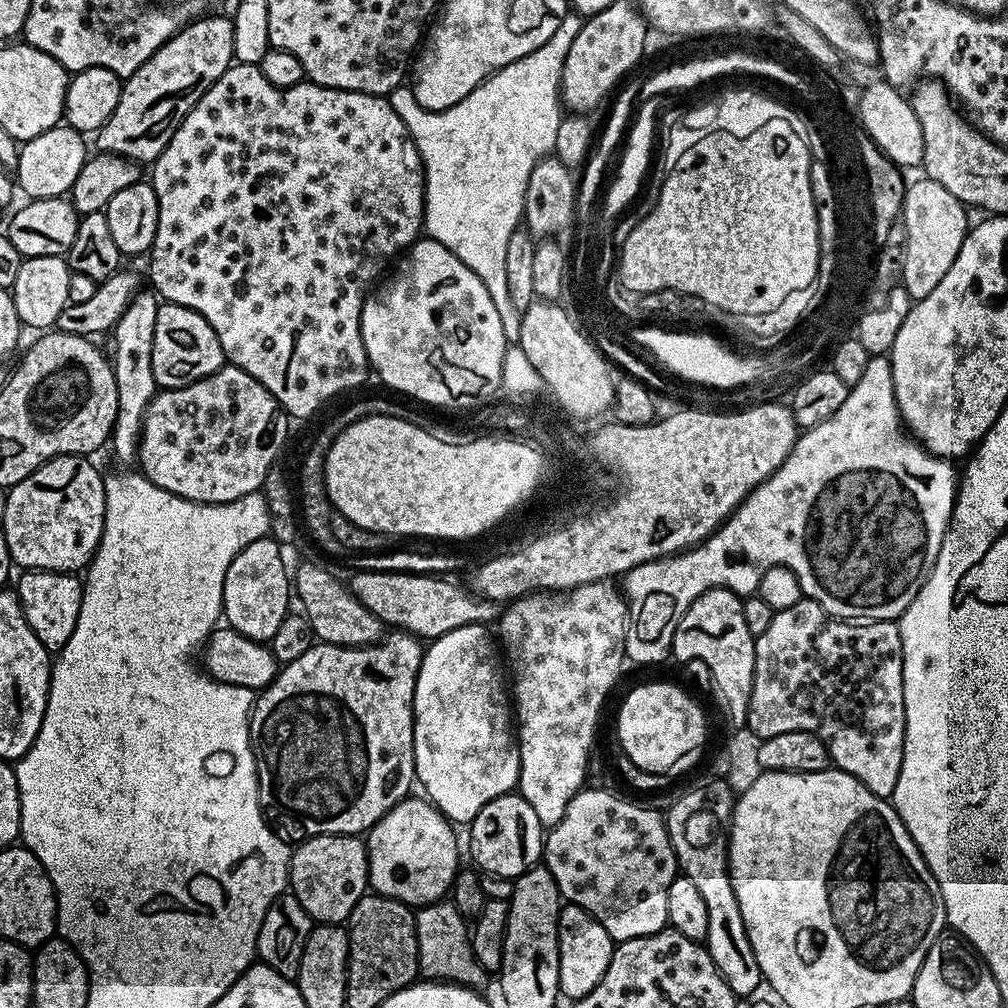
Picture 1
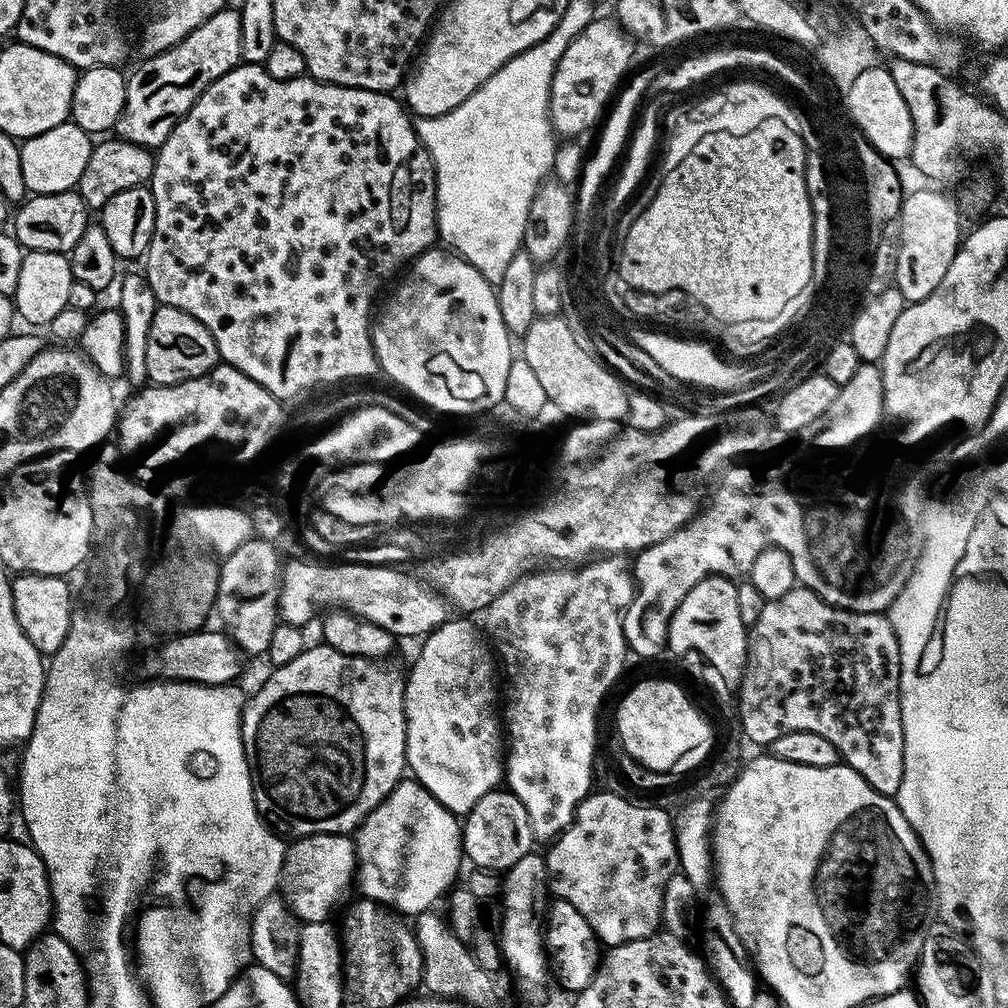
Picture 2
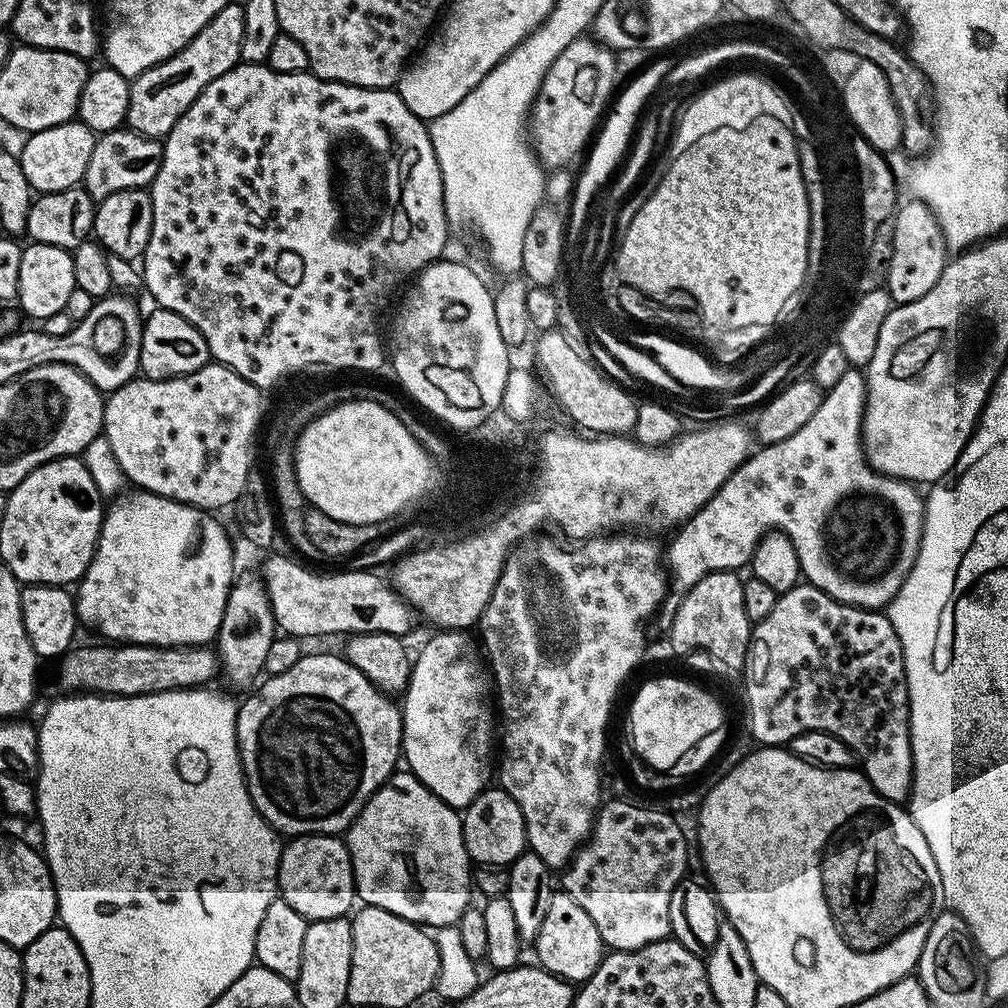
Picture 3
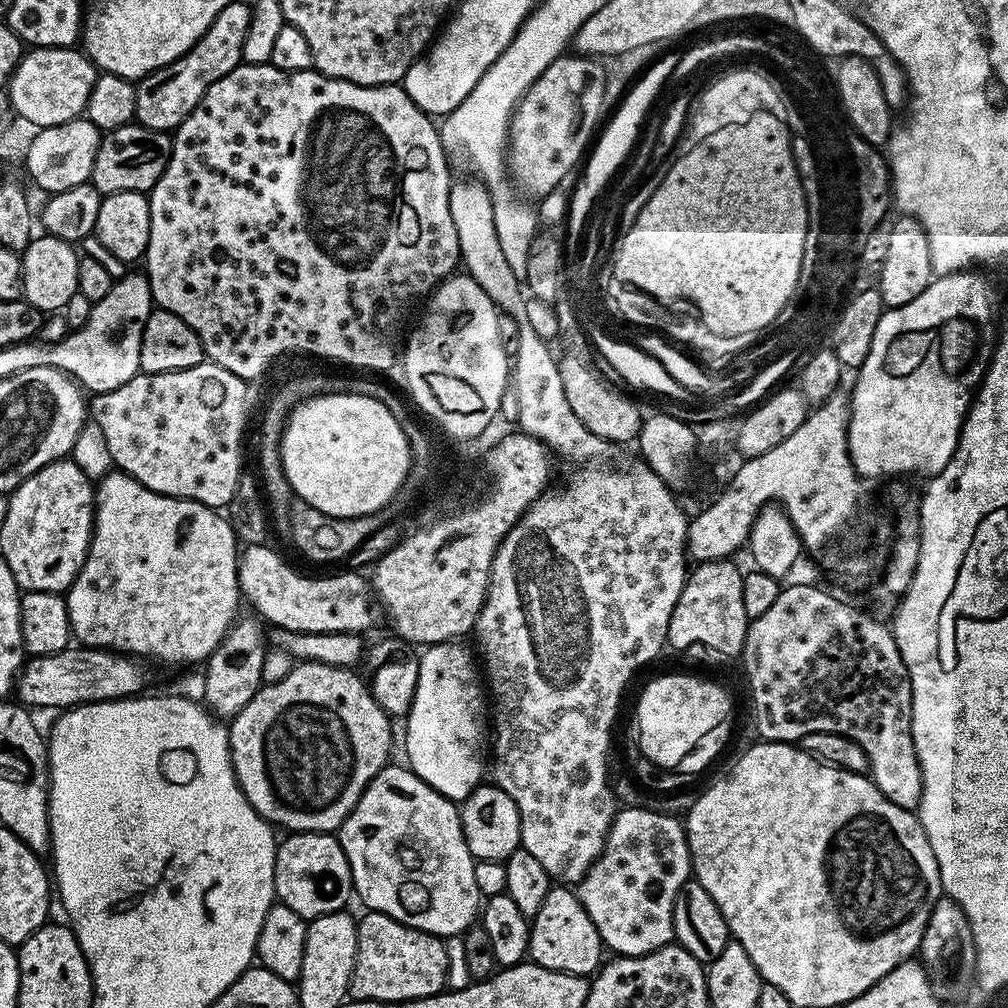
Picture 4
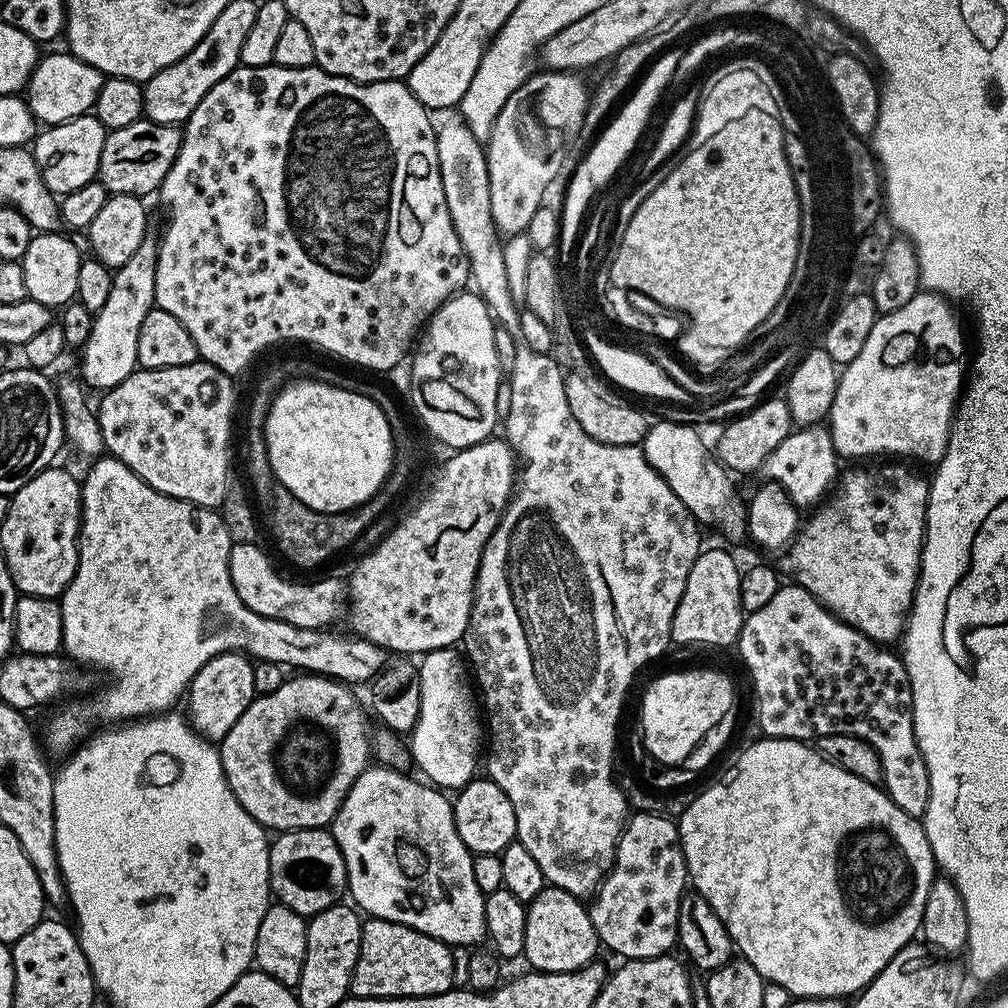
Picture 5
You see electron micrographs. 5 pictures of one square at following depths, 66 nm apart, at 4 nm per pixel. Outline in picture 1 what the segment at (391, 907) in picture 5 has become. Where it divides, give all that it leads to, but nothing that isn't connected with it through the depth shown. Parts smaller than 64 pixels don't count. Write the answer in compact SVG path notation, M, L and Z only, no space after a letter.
M412 799L398 801L373 828L368 829L366 833L368 883L373 893L388 896L392 900L400 900L409 906L423 906L443 901L449 895L461 861L459 862L460 852L456 849L457 829L453 827L448 817L443 816L440 809L427 799Z

